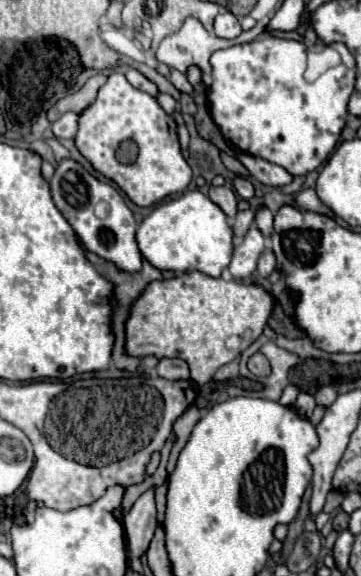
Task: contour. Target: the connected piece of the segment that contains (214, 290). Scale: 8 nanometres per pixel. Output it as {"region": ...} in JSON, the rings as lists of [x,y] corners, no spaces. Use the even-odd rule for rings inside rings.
{"region":[[[190,270],[170,280],[152,282],[144,290],[126,322],[126,352],[138,358],[184,358],[190,366],[190,380],[204,386],[220,366],[238,358],[262,334],[274,306],[276,298],[260,284],[238,284]],[[246,328],[250,328],[250,342],[244,340]]]}

